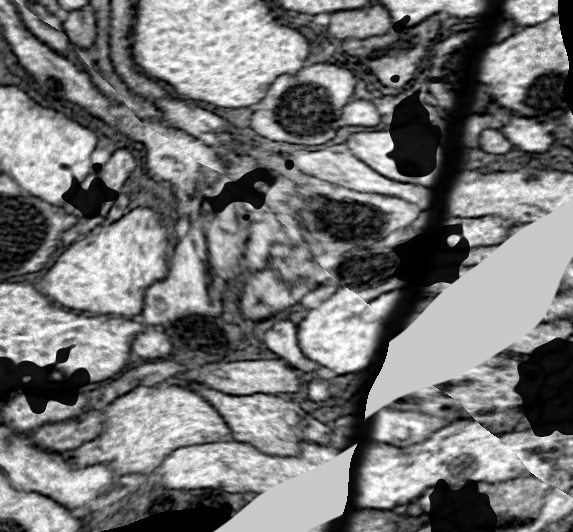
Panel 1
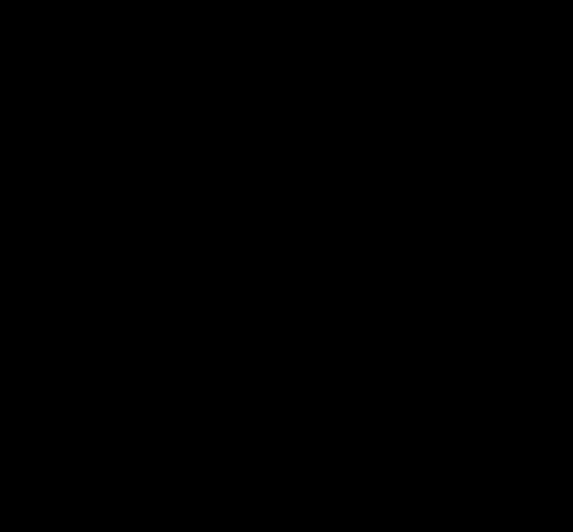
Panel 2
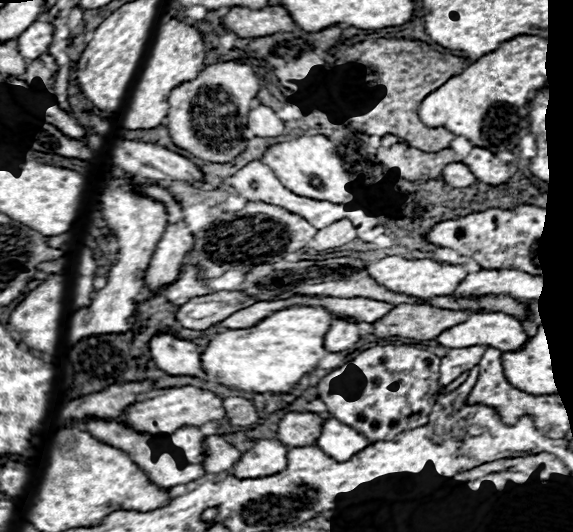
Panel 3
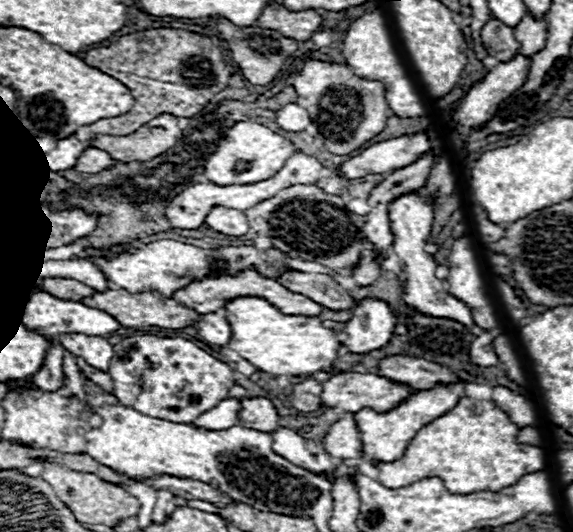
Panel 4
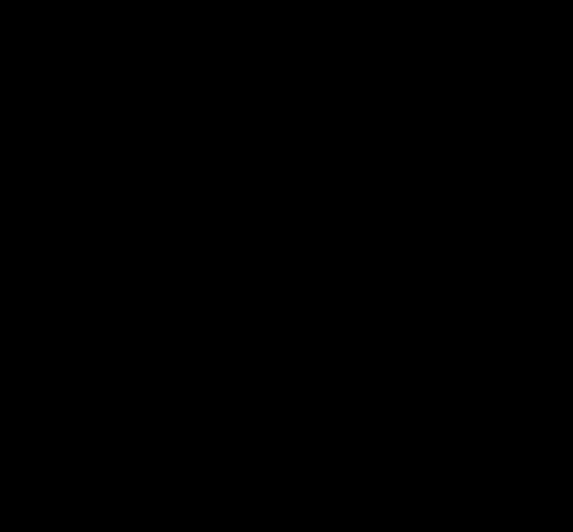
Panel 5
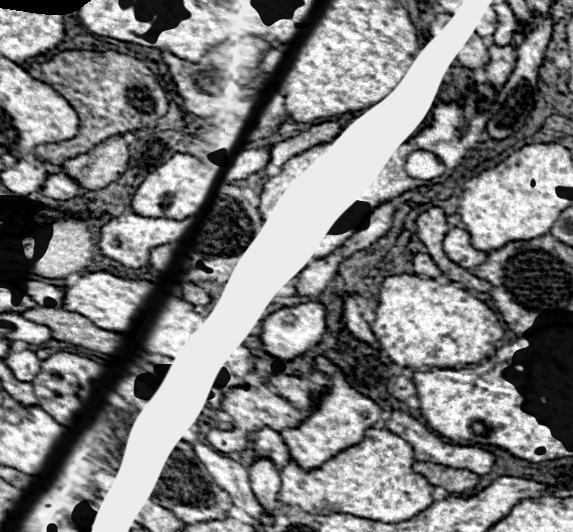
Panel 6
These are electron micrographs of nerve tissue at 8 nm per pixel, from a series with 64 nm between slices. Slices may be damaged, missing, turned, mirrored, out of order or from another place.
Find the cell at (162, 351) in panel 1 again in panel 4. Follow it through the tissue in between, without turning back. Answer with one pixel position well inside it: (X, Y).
(482, 351)

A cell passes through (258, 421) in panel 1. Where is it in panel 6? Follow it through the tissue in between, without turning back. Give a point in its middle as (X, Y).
(343, 418)

